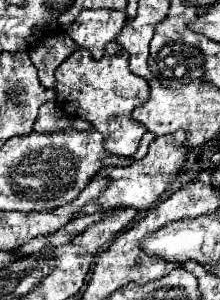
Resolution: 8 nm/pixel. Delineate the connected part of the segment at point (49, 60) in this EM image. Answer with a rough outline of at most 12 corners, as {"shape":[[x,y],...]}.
{"shape":[[54,35],[30,51],[42,87],[54,89],[56,67],[78,49]]}

